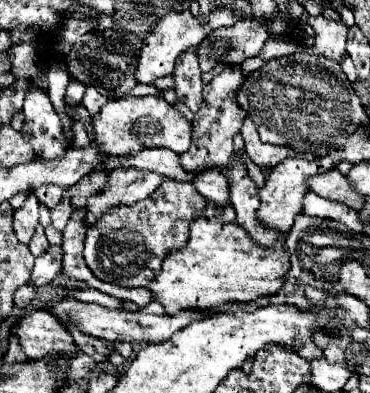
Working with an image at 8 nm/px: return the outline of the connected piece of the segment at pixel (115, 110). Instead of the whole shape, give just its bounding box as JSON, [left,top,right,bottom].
[92,96,192,170]

